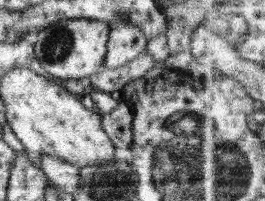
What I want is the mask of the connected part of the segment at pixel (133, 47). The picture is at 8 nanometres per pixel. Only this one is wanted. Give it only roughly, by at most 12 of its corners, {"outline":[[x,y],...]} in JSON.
{"outline":[[138,25],[109,26],[103,66],[115,70],[144,52],[148,39]]}

